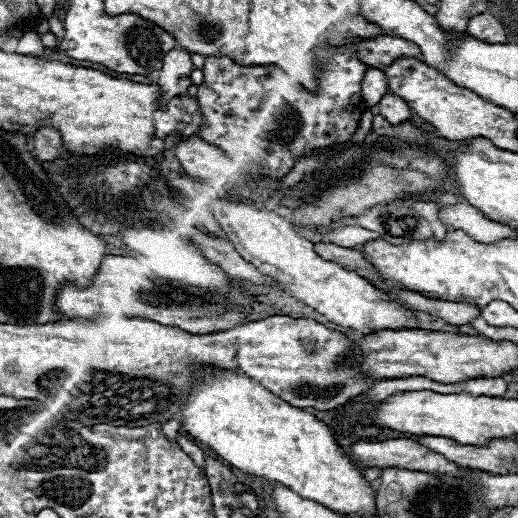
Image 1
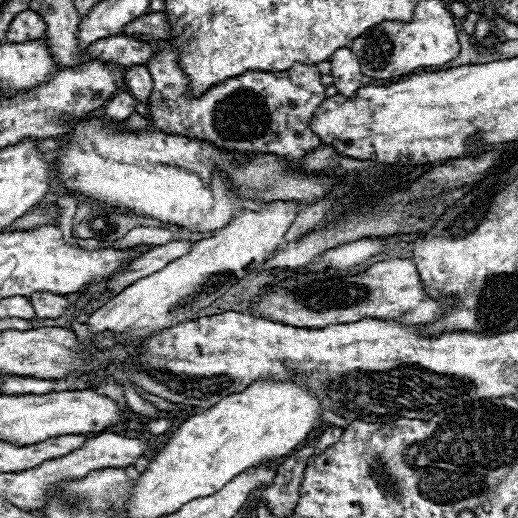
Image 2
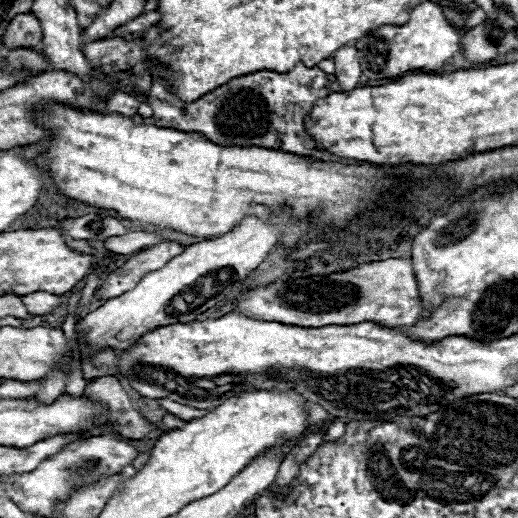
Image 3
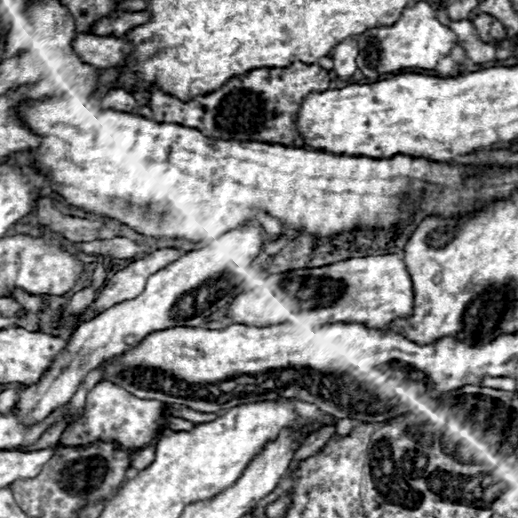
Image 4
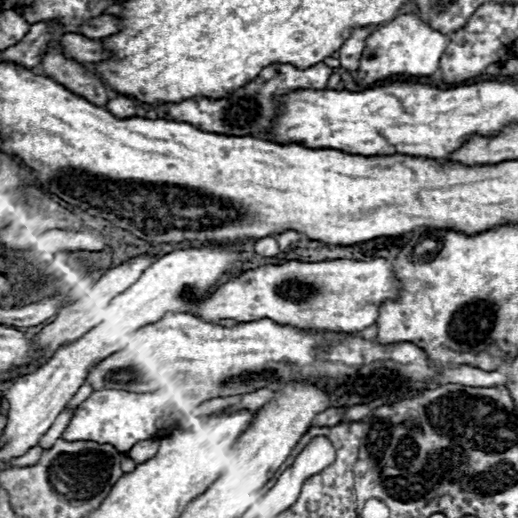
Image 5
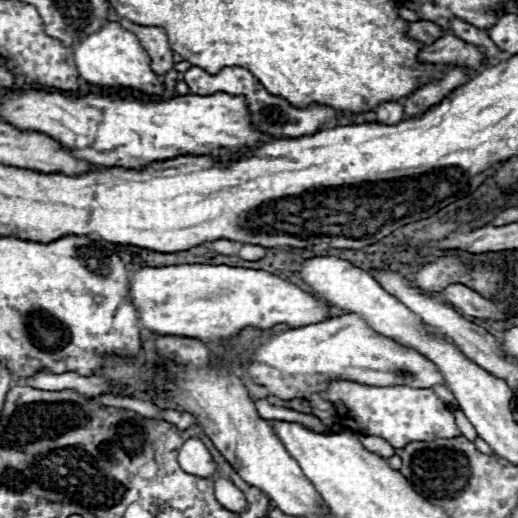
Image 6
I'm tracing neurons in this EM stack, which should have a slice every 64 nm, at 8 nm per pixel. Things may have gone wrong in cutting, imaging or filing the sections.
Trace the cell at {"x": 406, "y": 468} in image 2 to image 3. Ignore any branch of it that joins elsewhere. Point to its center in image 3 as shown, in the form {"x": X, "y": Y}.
{"x": 479, "y": 473}

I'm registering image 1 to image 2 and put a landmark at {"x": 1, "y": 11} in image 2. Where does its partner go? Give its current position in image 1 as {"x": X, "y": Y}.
{"x": 512, "y": 15}

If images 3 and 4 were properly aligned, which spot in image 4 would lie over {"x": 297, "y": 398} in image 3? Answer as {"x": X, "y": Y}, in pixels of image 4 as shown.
{"x": 301, "y": 402}

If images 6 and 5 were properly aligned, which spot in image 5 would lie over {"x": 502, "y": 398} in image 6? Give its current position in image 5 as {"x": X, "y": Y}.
{"x": 18, "y": 402}

